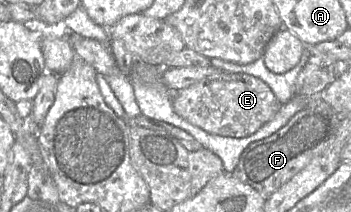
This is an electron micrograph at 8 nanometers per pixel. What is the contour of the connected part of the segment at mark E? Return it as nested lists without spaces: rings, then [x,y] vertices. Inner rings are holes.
[[[215,71],[203,80],[179,90],[173,98],[174,111],[202,130],[224,137],[252,135],[279,111],[281,103],[261,79],[244,73]]]

